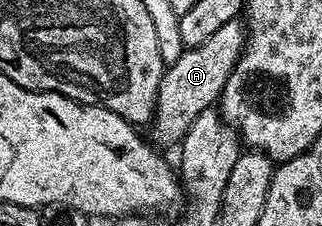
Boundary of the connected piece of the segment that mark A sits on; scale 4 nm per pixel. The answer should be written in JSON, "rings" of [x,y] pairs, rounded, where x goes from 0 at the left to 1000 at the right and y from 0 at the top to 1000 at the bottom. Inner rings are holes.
{"rings":[[[745,84],[720,88],[655,150],[621,204],[571,217],[556,261],[516,296],[497,363],[488,482],[475,527],[484,611],[478,624],[491,642],[559,633],[581,575],[602,549],[606,522],[671,465],[717,310],[748,252],[764,155],[758,102]]]}

